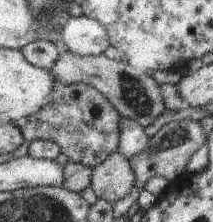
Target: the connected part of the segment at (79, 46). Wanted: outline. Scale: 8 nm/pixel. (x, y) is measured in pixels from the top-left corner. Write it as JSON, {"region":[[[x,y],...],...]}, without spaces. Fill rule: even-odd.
{"region":[[[84,16],[70,17],[59,35],[60,47],[75,56],[98,56],[109,46],[101,25]]]}

